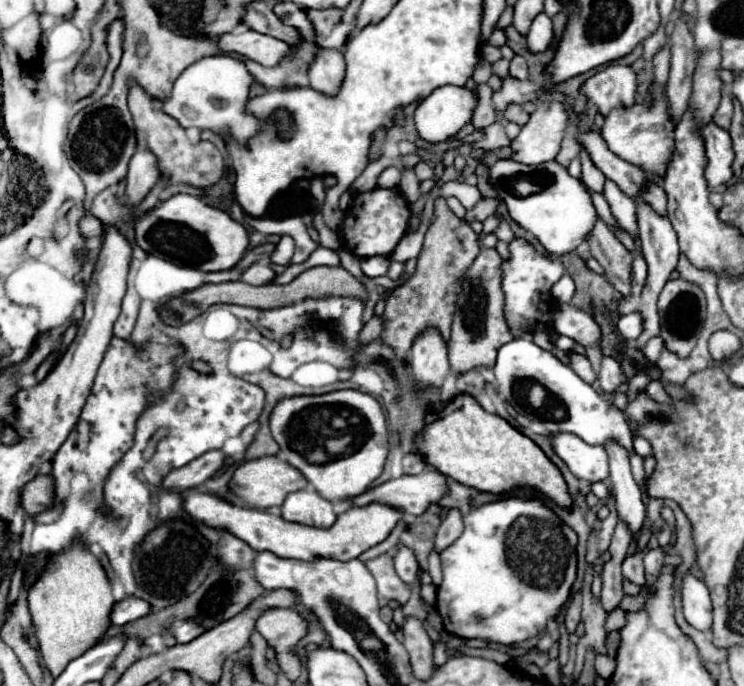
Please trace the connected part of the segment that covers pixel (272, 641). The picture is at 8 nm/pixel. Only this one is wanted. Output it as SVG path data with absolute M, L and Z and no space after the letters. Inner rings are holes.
M268 608L258 616L254 630L264 636L270 648L284 652L294 648L306 636L306 622L294 610Z

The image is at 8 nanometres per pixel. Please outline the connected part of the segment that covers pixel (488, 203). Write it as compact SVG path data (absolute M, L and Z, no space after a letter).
M482 198L474 208L470 208L470 210L466 210L466 216L464 216L464 222L484 222L490 214L494 214L496 212L496 206L498 206L498 202L496 200L488 200L488 198Z

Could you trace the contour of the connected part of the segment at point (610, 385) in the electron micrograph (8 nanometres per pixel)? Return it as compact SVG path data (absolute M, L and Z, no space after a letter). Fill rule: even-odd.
M610 356L602 358L602 370L600 370L598 378L600 378L602 390L614 390L618 384L622 384L622 380L626 380L622 376L620 364L614 358L610 358Z

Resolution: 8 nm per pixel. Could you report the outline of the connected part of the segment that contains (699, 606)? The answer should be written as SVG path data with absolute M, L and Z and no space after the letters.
M684 576L684 580L682 580L682 606L684 606L684 616L690 626L694 626L700 632L712 628L710 590L702 580L698 580L694 576Z

